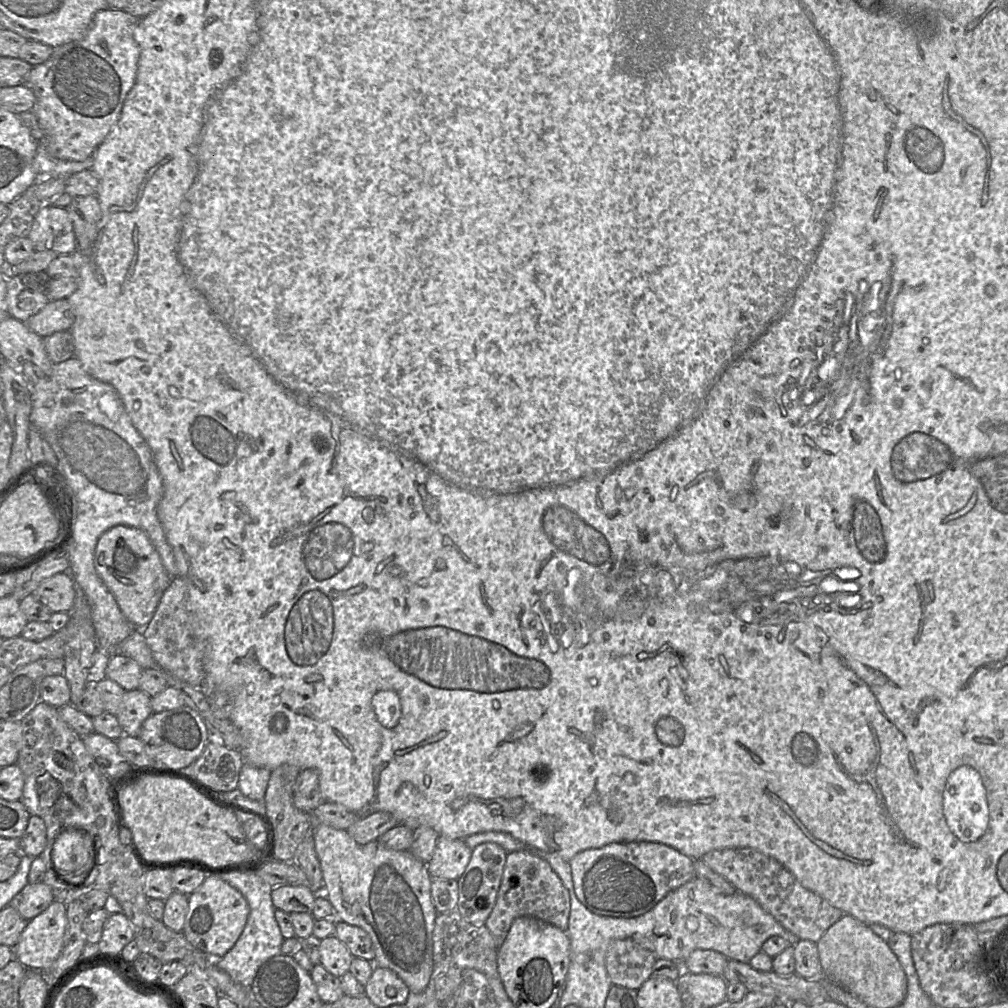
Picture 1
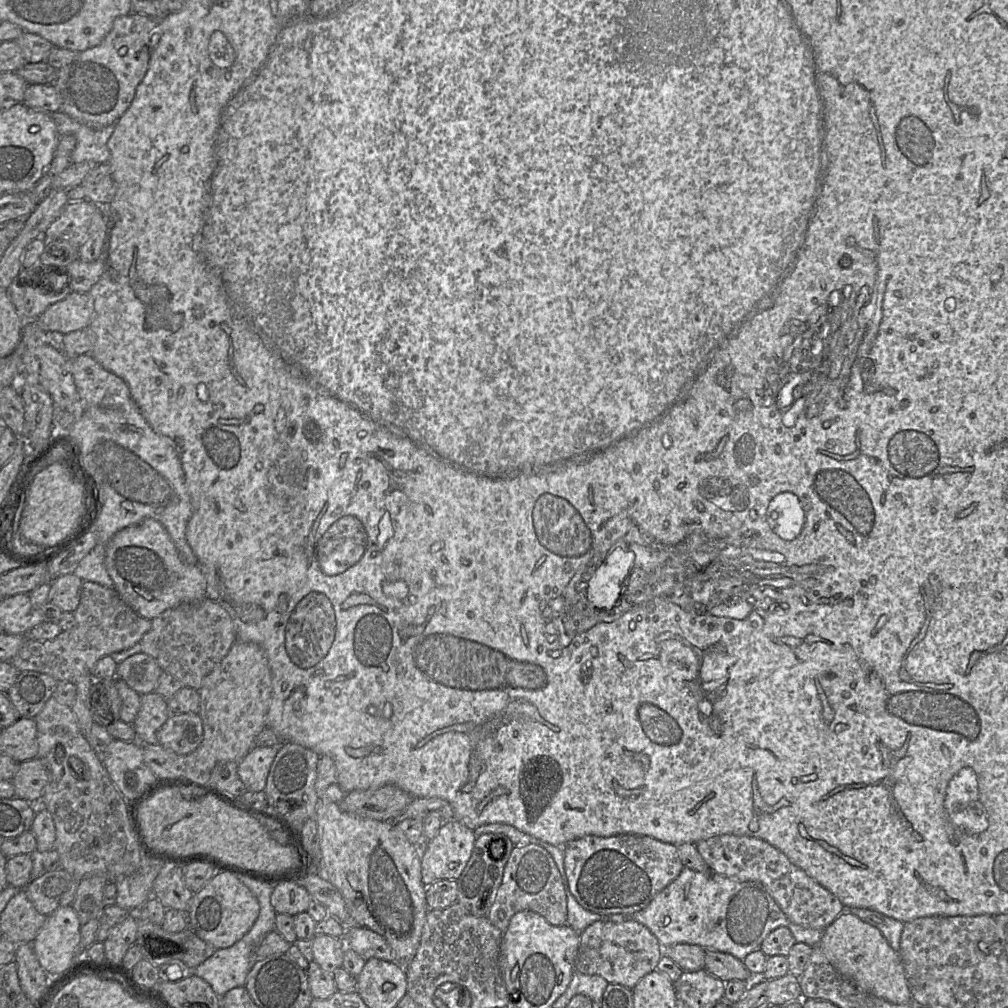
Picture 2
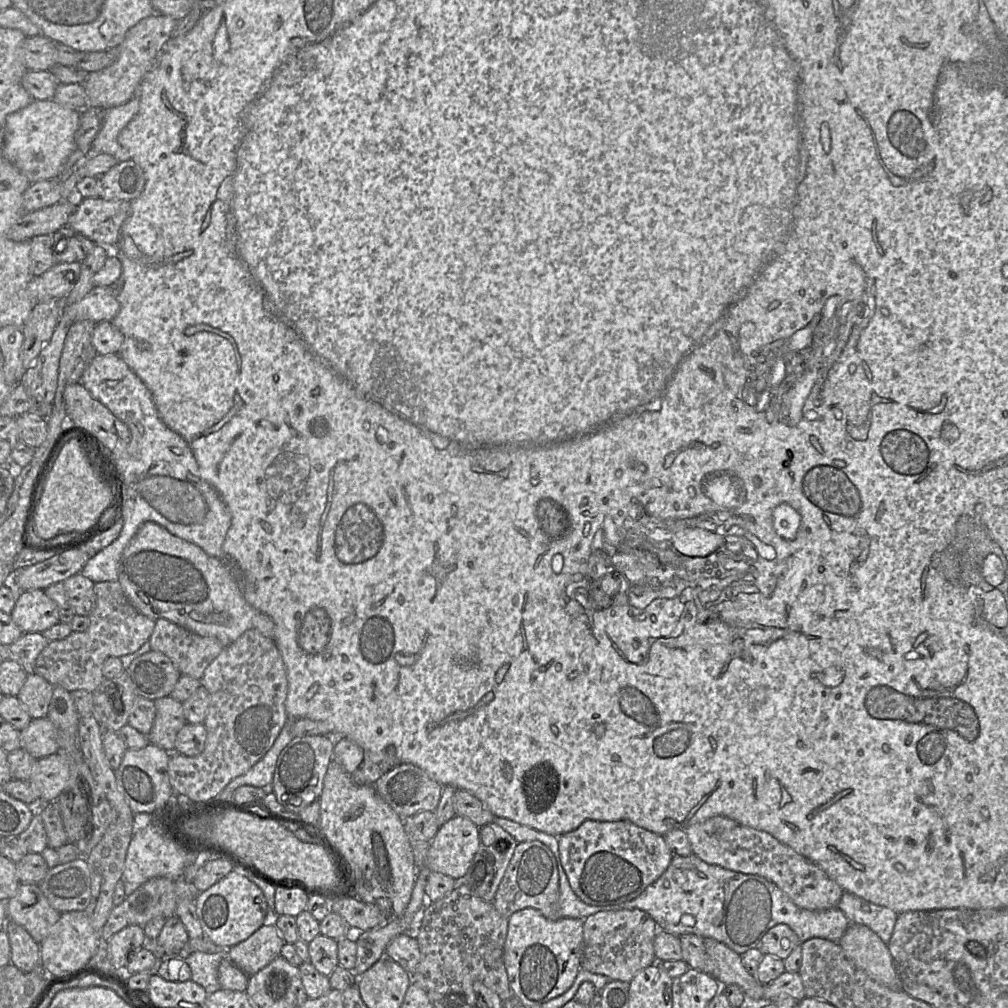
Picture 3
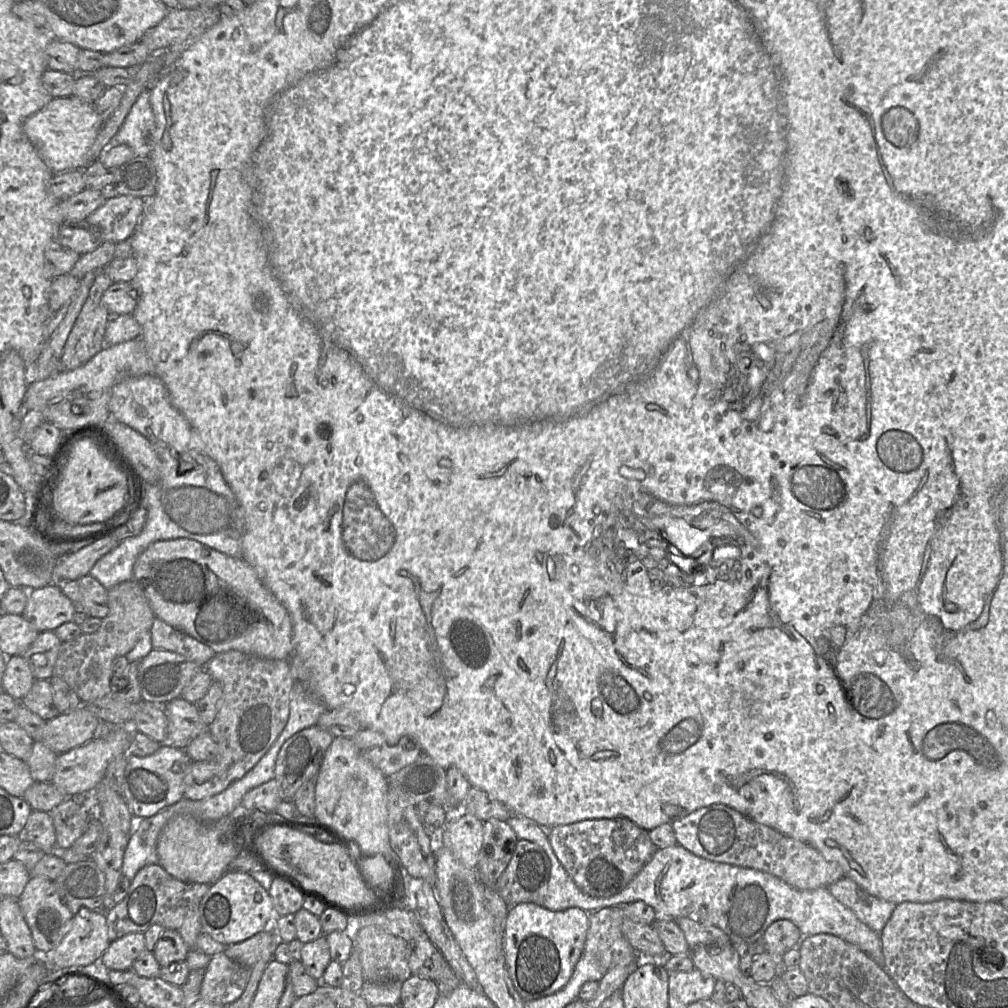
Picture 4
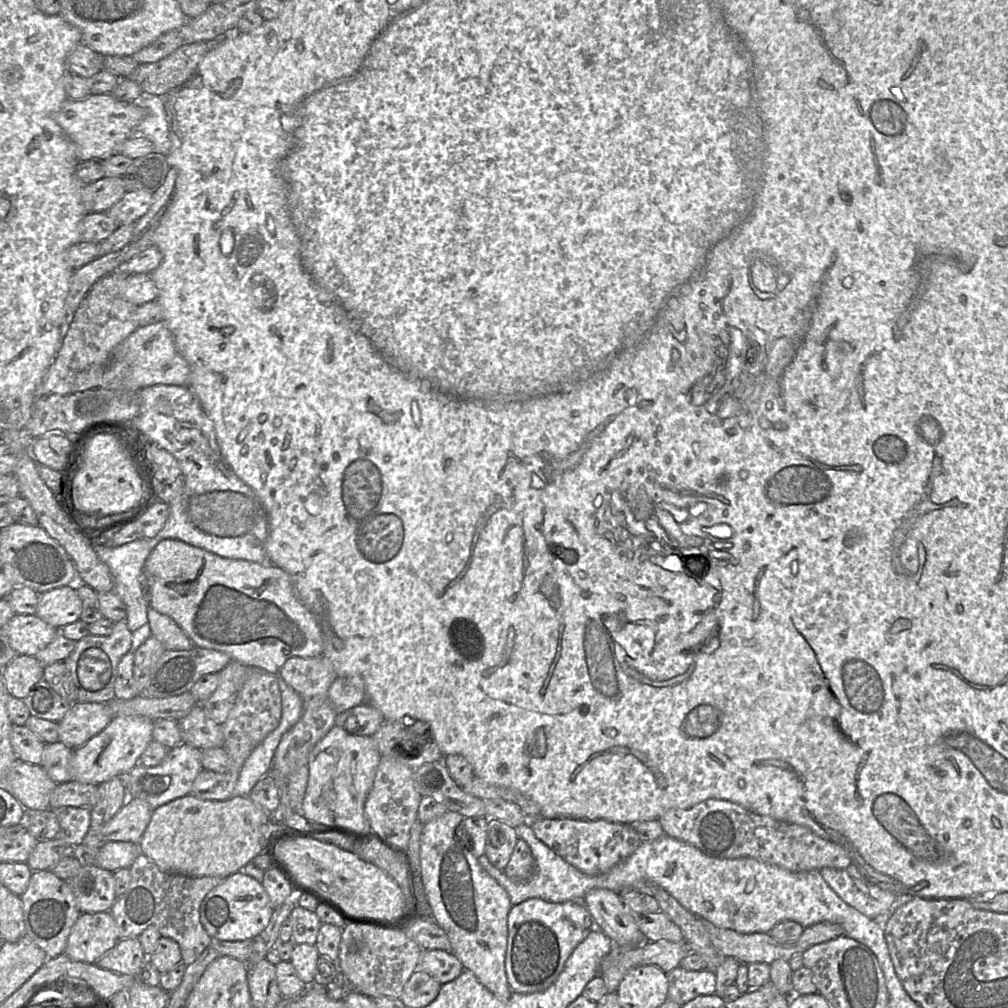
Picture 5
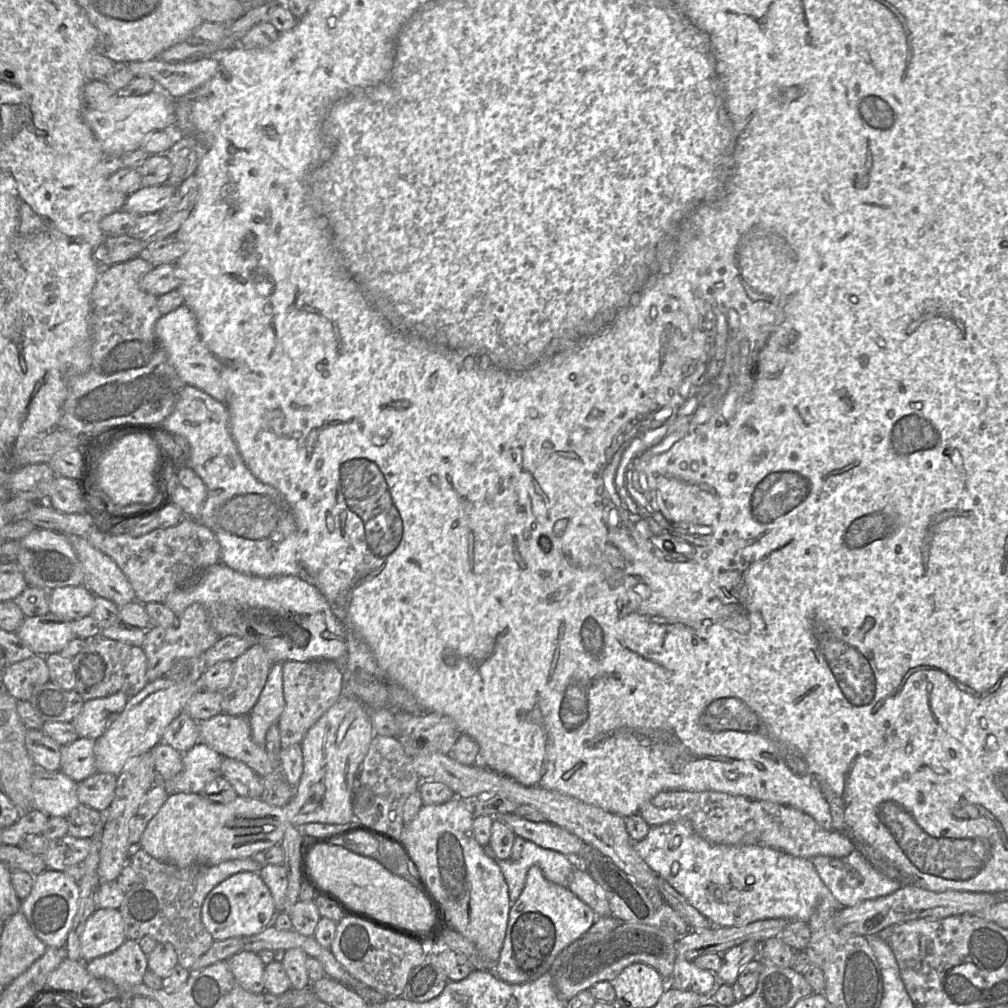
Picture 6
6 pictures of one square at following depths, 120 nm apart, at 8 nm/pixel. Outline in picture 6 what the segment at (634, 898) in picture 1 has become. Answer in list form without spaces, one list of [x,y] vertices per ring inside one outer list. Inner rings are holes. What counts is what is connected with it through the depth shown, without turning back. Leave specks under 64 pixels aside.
[[[506,813],[494,819],[508,826],[516,836],[534,842],[542,848],[558,851],[569,859],[576,859],[584,847],[583,841],[577,836],[548,821],[532,822],[515,813]]]

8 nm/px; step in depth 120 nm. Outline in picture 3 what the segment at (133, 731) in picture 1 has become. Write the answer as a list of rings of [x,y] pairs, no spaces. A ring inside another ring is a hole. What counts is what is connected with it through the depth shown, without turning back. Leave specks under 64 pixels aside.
[[[171,696],[154,700],[156,716],[150,733],[149,743],[167,752],[175,751],[175,741],[178,732],[187,723],[182,703]]]

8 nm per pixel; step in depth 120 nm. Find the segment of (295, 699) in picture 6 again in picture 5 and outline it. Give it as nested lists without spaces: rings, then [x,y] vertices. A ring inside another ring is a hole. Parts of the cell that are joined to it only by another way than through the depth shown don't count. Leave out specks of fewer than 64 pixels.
[[[323,655],[308,658],[291,657],[282,666],[278,675],[303,701],[303,713],[299,721],[282,735],[273,757],[272,768],[276,768],[288,778],[300,767],[308,765],[311,750],[335,725],[337,712],[329,701],[328,691],[337,675],[331,661]]]

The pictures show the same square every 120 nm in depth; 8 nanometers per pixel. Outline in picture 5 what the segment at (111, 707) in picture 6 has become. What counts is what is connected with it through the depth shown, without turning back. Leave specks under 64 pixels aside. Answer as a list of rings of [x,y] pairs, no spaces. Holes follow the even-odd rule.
[[[75,702],[58,724],[59,742],[74,750],[99,734],[114,718],[107,703]]]

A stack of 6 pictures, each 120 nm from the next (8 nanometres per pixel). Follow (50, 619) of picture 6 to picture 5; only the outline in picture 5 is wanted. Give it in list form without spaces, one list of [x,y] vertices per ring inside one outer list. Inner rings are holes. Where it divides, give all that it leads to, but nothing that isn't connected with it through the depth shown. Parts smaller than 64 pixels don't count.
[[[15,614],[1,628],[17,655],[34,657],[57,636],[56,629],[36,615]]]

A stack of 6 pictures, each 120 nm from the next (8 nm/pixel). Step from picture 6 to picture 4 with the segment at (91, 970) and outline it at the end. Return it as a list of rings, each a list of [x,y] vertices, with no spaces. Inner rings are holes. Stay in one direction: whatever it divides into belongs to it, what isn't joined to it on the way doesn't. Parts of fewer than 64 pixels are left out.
[[[144,933],[126,934],[111,941],[109,947],[101,956],[102,965],[110,970],[130,970],[135,960],[145,949]]]

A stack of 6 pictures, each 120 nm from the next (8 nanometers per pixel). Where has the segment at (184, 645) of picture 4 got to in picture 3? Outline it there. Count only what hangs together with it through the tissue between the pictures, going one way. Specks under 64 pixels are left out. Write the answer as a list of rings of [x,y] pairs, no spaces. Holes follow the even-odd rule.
[[[163,618],[155,621],[149,643],[151,650],[166,655],[181,675],[198,680],[225,648],[215,638],[199,636]]]

